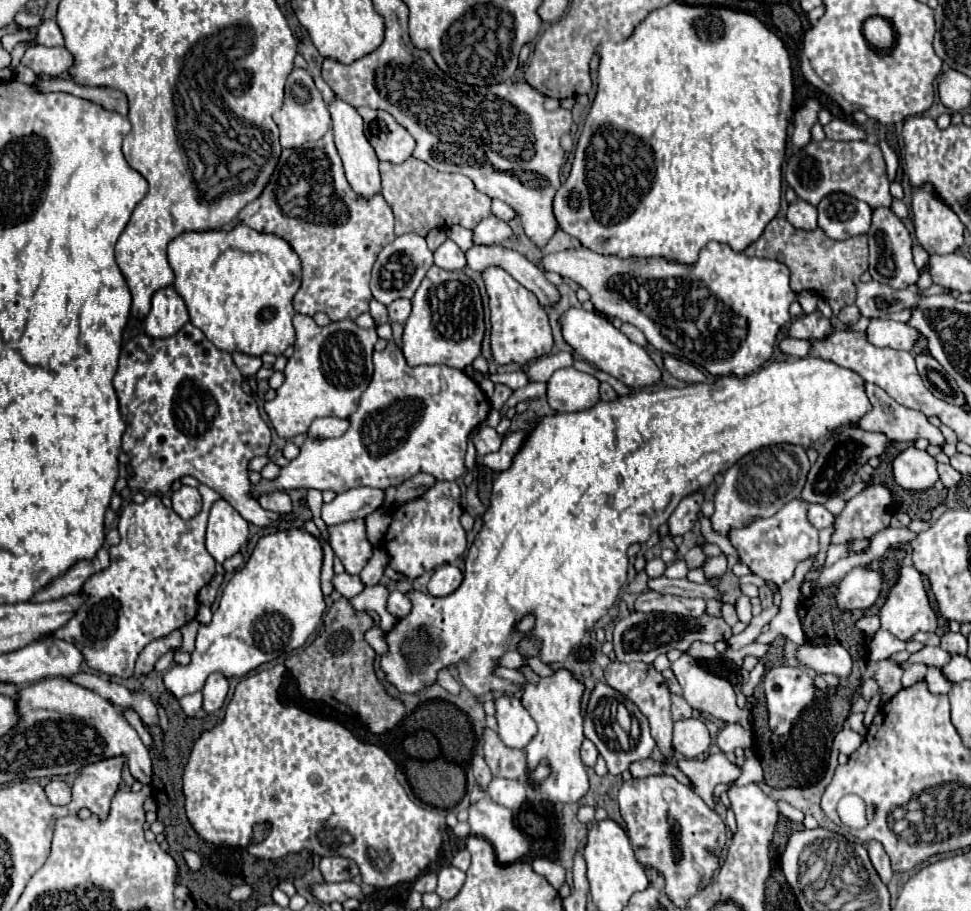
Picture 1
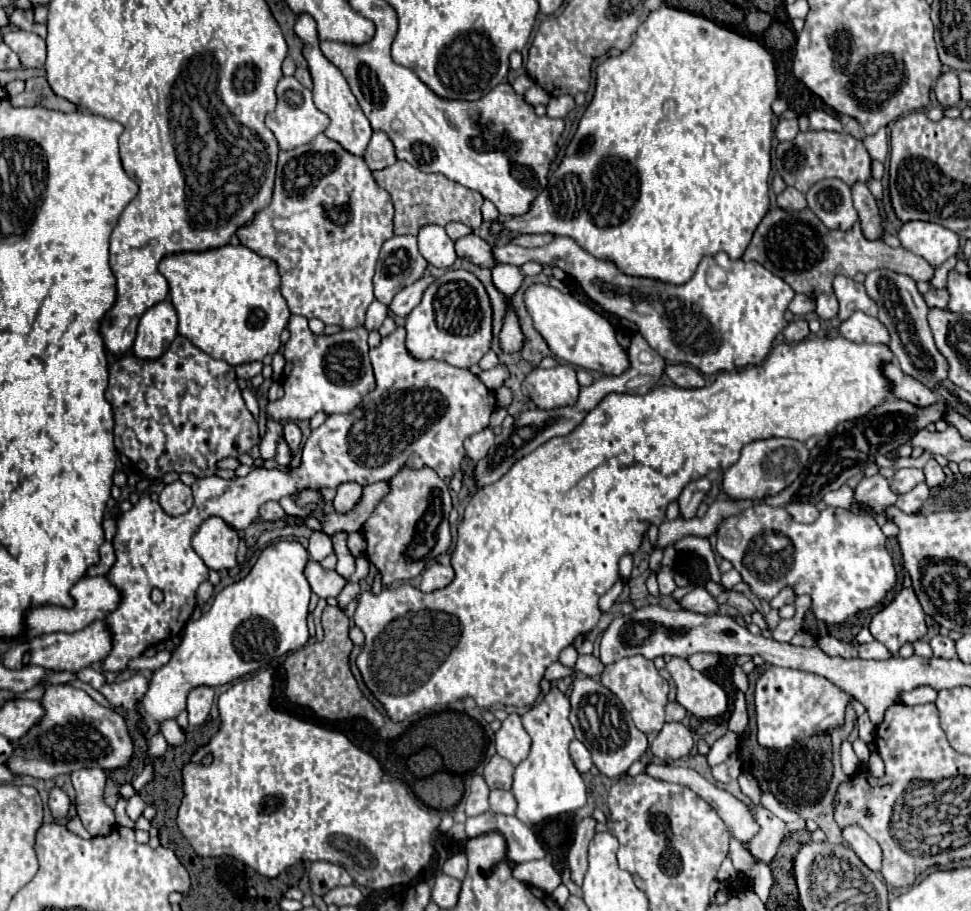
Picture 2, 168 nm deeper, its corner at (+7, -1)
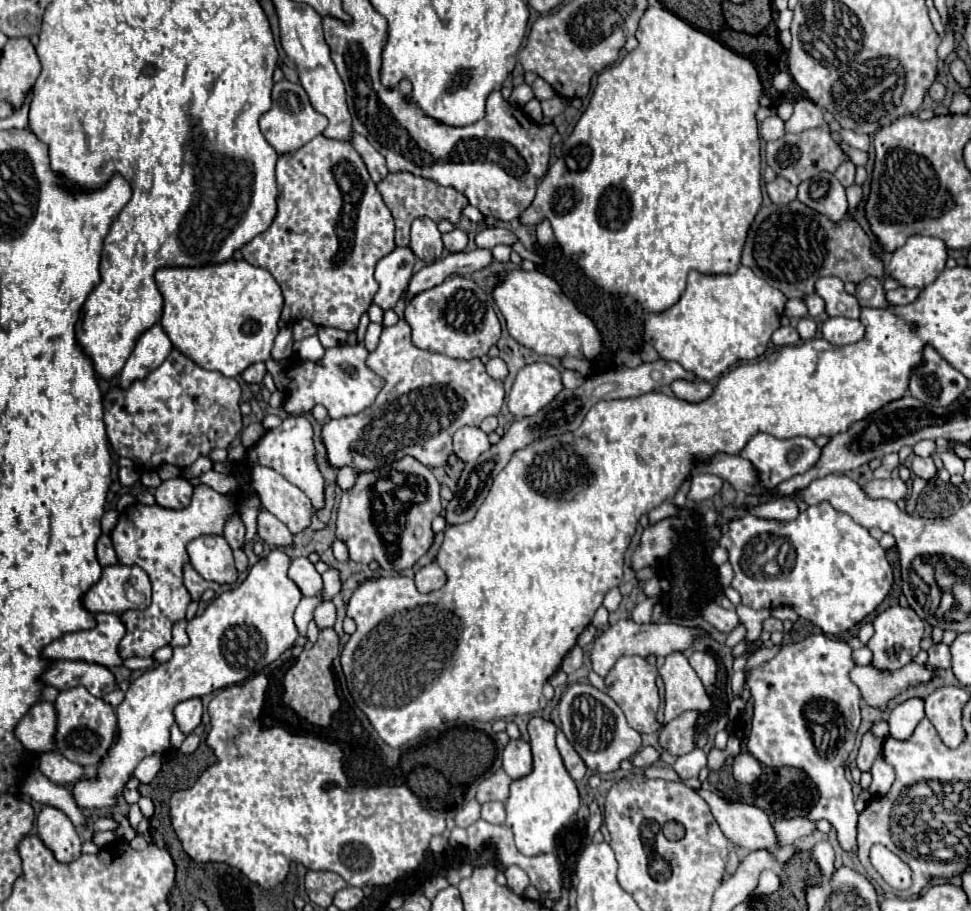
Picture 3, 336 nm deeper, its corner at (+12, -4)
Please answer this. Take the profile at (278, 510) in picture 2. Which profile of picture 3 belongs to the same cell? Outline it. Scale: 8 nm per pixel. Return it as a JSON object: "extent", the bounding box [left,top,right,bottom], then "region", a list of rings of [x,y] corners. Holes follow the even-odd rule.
{"extent":[257,511,293,549],"region":[[[261,511],[257,517],[257,535],[261,541],[275,545],[279,549],[293,545],[293,533],[269,511]]]}

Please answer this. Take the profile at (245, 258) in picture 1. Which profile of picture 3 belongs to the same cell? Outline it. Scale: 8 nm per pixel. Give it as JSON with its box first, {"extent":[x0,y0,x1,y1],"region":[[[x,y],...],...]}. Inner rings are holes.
{"extent":[155,259,283,377],"region":[[[229,259],[207,267],[163,267],[155,273],[155,281],[165,299],[163,331],[169,335],[173,347],[199,367],[237,377],[249,365],[271,359],[283,295],[267,269]]]}

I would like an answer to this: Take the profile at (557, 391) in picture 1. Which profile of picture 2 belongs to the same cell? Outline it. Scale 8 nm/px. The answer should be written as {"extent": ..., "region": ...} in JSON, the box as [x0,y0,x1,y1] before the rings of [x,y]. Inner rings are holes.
{"extent":[522,364,580,410],"region":[[[566,364],[550,370],[536,368],[522,382],[522,394],[542,410],[570,406],[578,400],[578,392],[580,384],[576,380],[576,370]]]}

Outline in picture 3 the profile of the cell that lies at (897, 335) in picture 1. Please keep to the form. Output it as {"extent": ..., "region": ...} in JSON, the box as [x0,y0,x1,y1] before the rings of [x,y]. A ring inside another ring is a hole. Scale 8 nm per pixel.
{"extent":[823,317,865,345],"region":[[[829,317],[823,327],[823,339],[827,339],[833,345],[849,345],[857,343],[865,335],[865,327],[857,319],[847,317]]]}

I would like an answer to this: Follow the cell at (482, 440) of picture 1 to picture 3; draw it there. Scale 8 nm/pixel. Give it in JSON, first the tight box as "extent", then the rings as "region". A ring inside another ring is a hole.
{"extent":[453,427,491,463],"region":[[[461,427],[453,435],[453,451],[465,463],[477,461],[477,457],[483,455],[489,447],[491,443],[487,439],[487,433],[479,427]]]}

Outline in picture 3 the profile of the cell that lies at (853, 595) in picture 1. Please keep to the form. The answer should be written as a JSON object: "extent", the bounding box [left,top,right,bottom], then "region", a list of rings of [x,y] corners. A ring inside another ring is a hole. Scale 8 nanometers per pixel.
{"extent":[719,501,893,635],"region":[[[829,501],[807,507],[807,511],[787,523],[745,515],[723,529],[719,545],[729,551],[729,563],[735,571],[731,587],[741,593],[743,605],[751,609],[775,609],[789,605],[799,617],[811,621],[829,635],[843,633],[861,623],[871,611],[877,609],[893,585],[891,565],[879,541],[873,539],[869,531],[857,525],[849,515],[835,511]]]}

